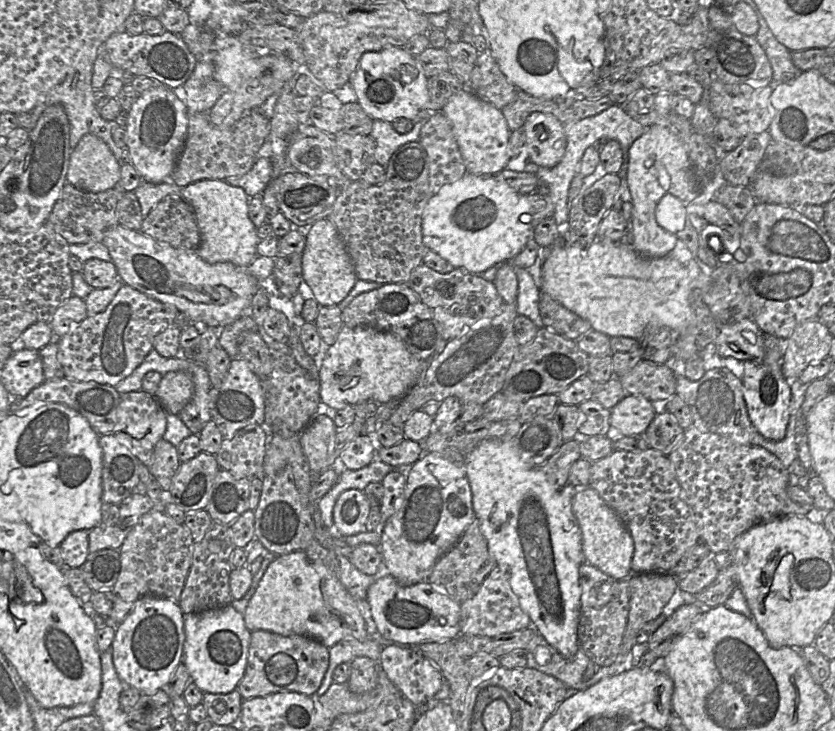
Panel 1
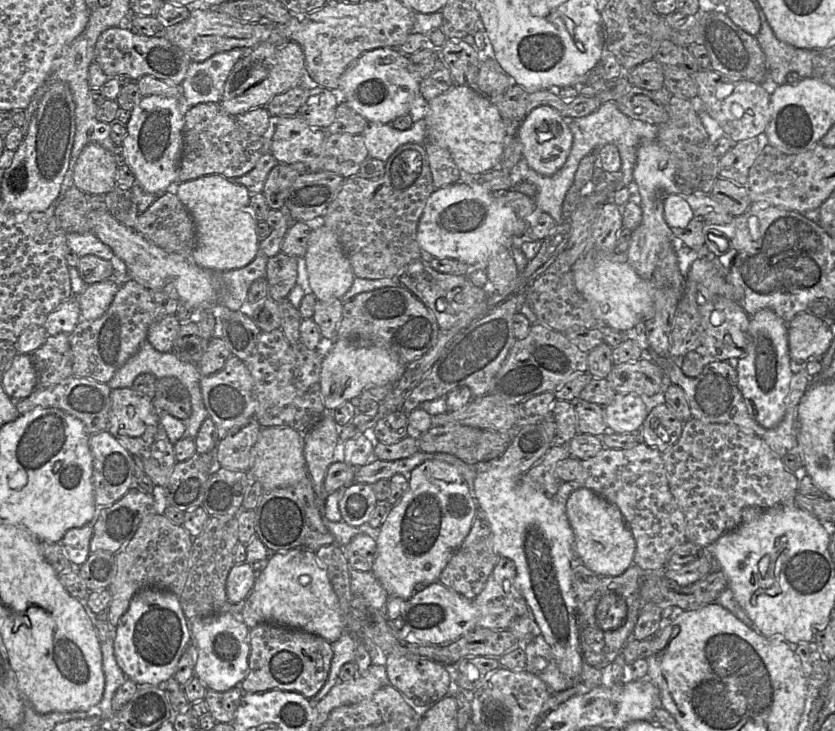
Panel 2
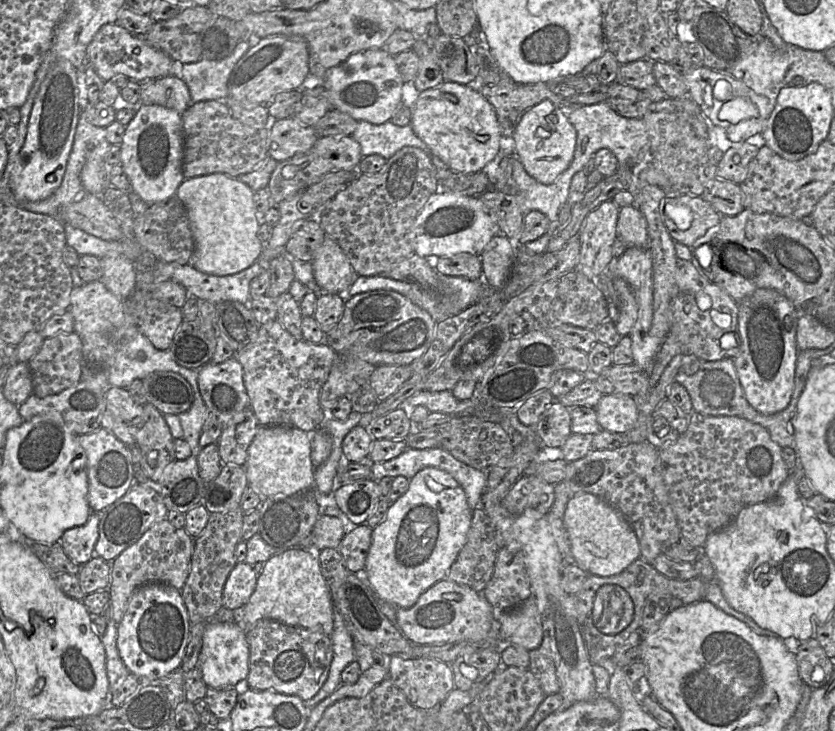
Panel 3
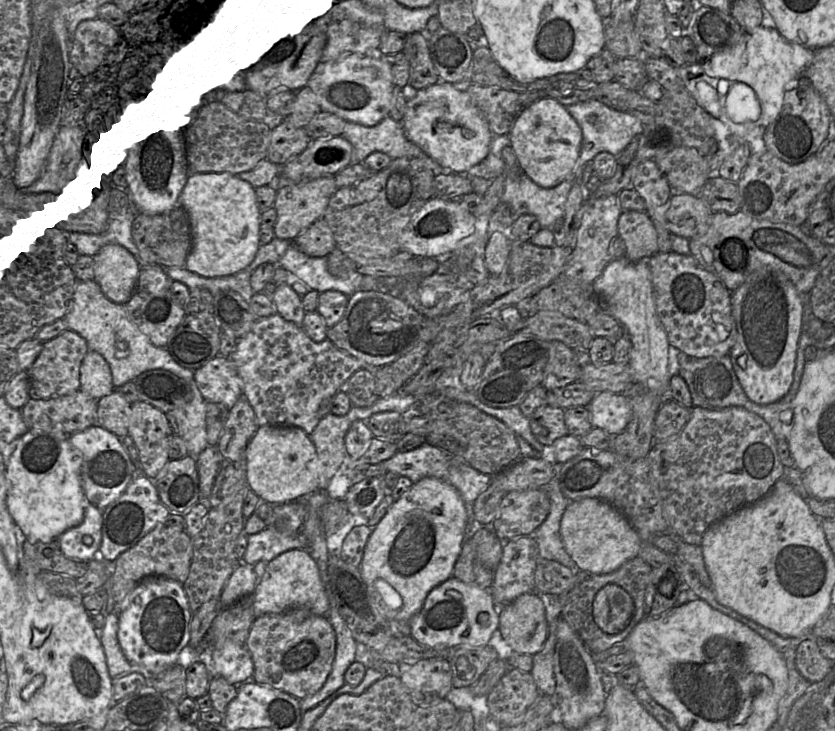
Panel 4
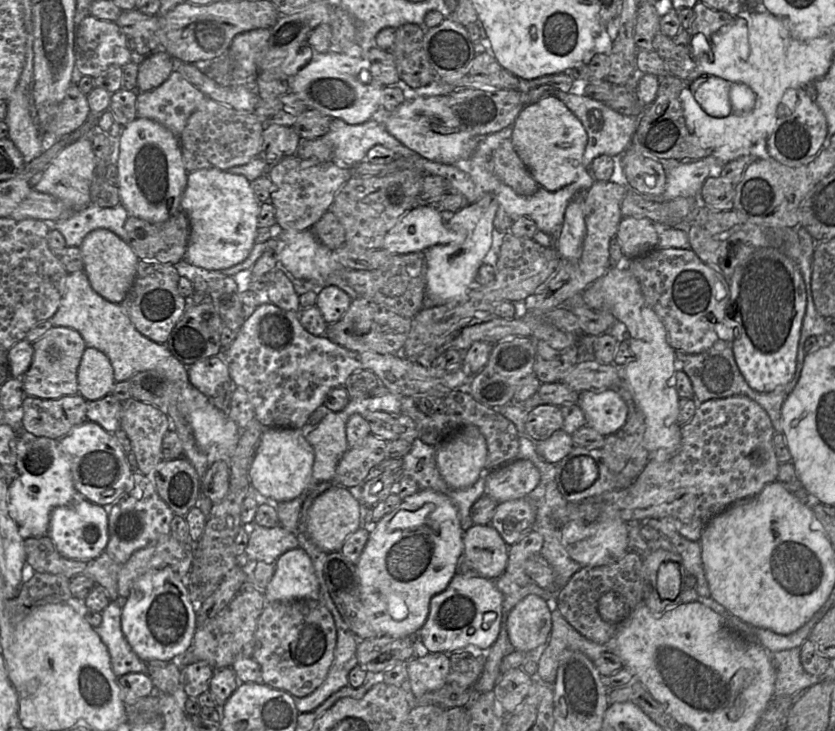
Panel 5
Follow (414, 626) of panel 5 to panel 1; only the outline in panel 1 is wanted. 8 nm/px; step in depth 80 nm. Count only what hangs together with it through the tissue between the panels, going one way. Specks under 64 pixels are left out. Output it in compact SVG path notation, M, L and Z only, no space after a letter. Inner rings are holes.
M424 453L407 469L406 481L404 498L399 509L379 530L381 541L378 548L382 555L384 571L375 575L376 579L391 575L399 584L410 586L427 582L437 561L455 546L476 516L470 484L462 465L454 464L436 453Z

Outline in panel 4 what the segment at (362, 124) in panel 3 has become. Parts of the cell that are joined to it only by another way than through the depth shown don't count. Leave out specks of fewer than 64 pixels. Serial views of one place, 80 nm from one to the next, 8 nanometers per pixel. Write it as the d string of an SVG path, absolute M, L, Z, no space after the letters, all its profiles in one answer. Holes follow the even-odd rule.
M386 116L375 126L346 122L342 135L353 146L351 164L363 163L372 152L382 152L393 159L409 156L420 159L435 175L455 173L440 166L405 135L402 122Z

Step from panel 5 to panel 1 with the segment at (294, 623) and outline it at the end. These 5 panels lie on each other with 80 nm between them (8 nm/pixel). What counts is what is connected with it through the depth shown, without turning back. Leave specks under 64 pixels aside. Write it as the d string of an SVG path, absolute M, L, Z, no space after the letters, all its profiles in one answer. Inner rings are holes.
M270 631L251 632L247 665L237 690L243 700L278 692L312 696L319 689L329 666L329 648L305 636L283 636Z

